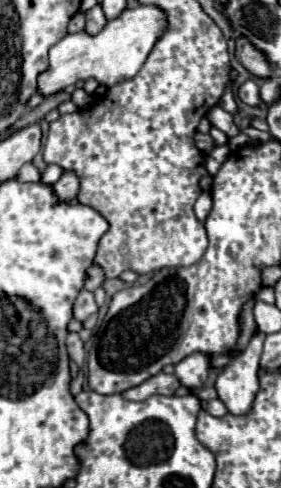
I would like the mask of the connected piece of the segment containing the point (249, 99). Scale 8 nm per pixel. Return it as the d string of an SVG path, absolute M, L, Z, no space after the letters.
M249 80L239 88L239 98L249 104L249 106L259 106L261 104L261 96L259 96L259 84Z

